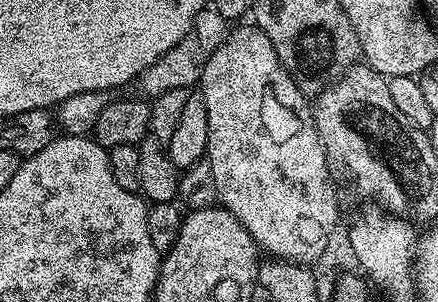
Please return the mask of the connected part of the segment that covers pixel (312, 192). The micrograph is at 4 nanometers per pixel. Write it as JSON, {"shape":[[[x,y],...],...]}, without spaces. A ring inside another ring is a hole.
{"shape":[[[249,28],[235,33],[233,30],[204,67],[200,92],[208,115],[205,160],[212,167],[221,208],[240,219],[263,254],[283,261],[314,263],[310,261],[325,251],[338,225],[336,185],[330,176],[325,147],[320,143],[307,94],[298,90],[298,84],[280,63],[272,39],[262,29]]]}

